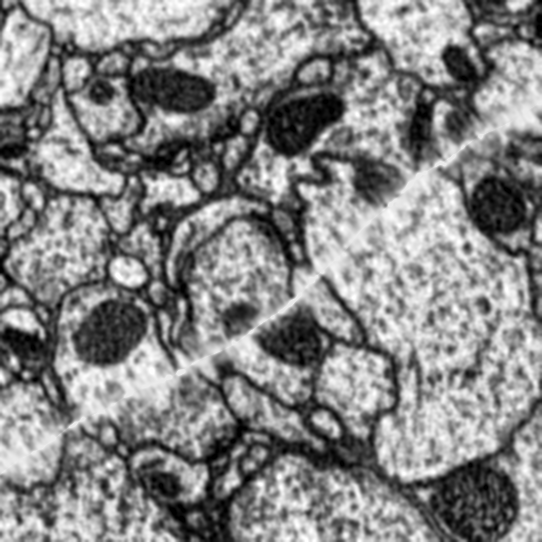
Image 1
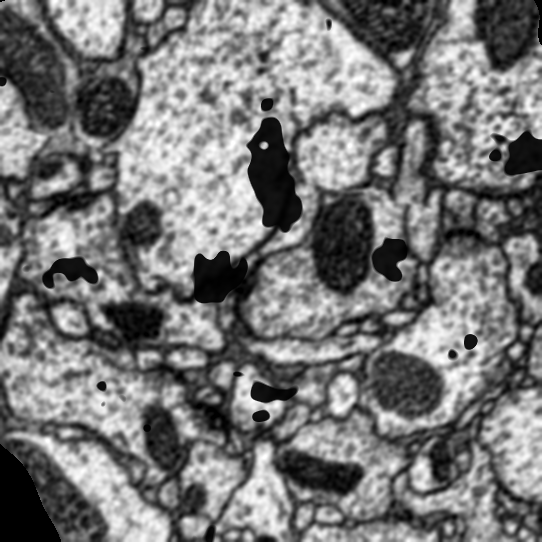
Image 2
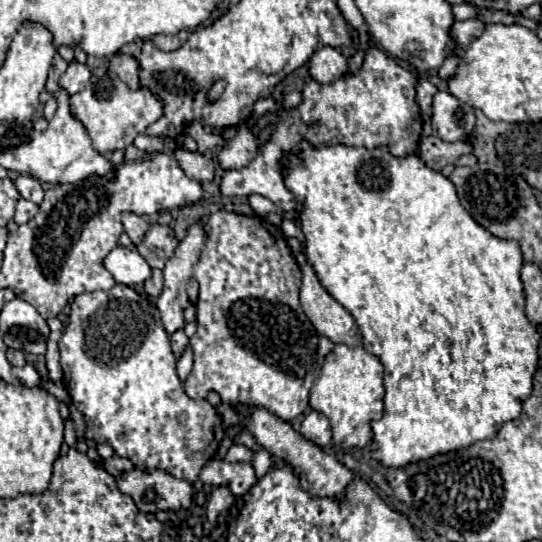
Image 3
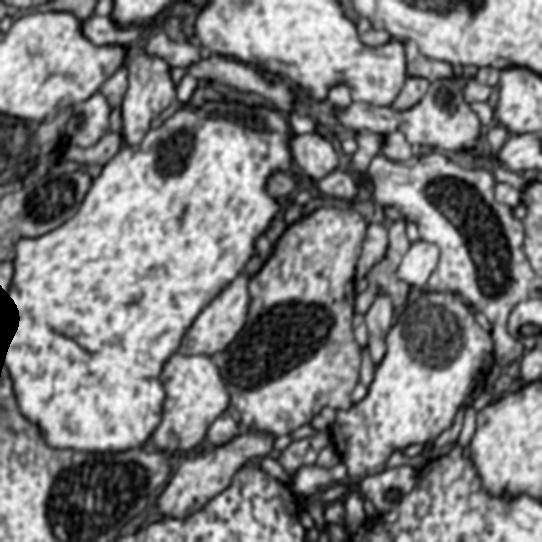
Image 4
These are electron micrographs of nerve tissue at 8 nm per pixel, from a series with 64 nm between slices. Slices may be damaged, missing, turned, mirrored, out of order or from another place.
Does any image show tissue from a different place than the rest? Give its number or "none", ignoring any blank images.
none

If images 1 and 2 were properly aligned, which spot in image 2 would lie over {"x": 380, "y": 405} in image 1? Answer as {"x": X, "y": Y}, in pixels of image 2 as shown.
{"x": 340, "y": 126}

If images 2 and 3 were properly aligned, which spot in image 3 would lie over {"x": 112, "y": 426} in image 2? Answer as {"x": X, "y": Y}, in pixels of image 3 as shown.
{"x": 217, "y": 44}

